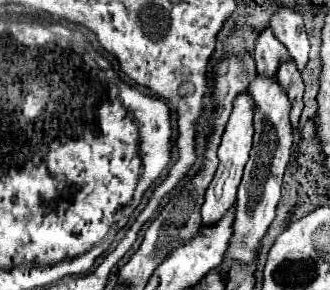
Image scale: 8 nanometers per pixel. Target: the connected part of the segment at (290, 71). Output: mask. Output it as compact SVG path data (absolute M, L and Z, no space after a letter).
M286 62L278 68L278 84L282 86L282 90L286 90L286 96L290 98L290 104L292 104L290 124L292 124L292 128L298 128L298 120L304 110L304 102L302 102L304 82L302 82L300 72L294 62Z

